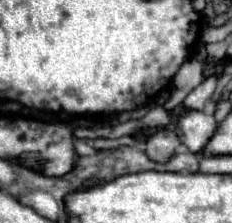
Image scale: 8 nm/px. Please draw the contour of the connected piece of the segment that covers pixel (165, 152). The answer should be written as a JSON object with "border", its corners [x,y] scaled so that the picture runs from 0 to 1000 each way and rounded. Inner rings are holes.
{"border":[[[694,578],[625,641],[625,686],[677,731],[711,731],[754,695],[754,668],[780,650],[772,614],[737,578]]]}

